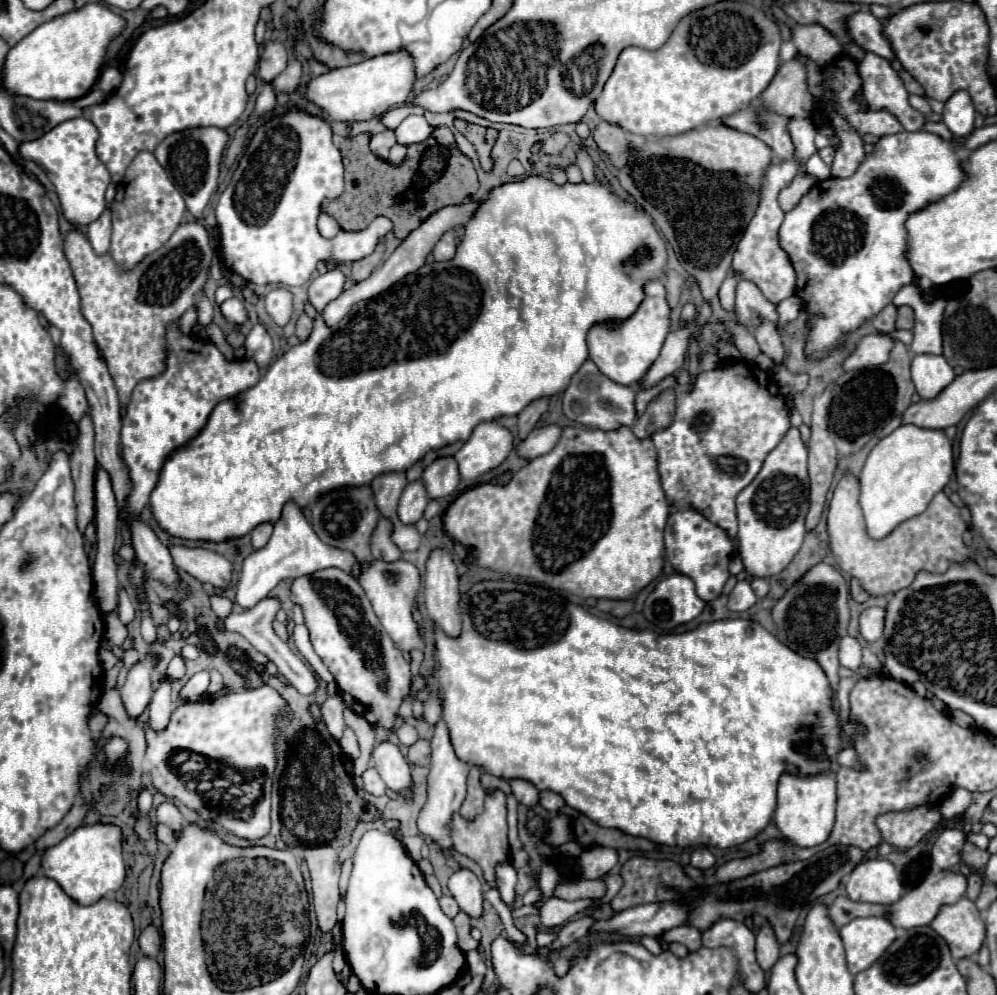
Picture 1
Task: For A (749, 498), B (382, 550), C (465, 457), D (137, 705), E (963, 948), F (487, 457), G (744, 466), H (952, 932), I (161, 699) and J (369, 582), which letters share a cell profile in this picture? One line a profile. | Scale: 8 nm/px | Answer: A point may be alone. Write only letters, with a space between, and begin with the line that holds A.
A
B
C F
D
E H
G
I
J

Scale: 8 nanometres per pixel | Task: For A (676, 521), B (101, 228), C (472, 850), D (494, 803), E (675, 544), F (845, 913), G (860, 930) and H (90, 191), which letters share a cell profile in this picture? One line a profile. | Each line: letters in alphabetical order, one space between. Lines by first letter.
A E
B
C D
F
G
H

